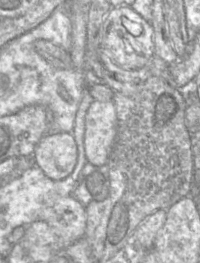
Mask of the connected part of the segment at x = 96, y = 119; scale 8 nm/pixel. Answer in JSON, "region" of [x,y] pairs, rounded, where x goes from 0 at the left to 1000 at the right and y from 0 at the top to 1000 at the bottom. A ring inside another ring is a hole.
{"region":[[[470,380],[425,449],[420,559],[435,612],[475,631],[535,624],[585,510],[565,380]]]}

